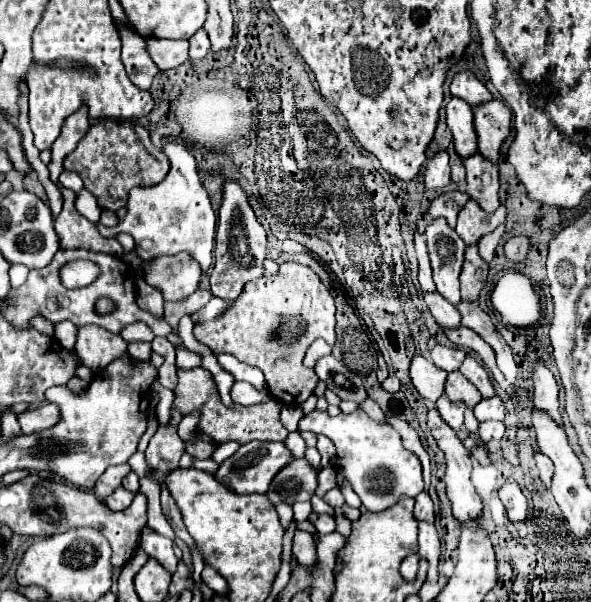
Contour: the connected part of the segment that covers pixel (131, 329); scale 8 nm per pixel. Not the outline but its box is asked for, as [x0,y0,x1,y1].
[120,322,154,342]

